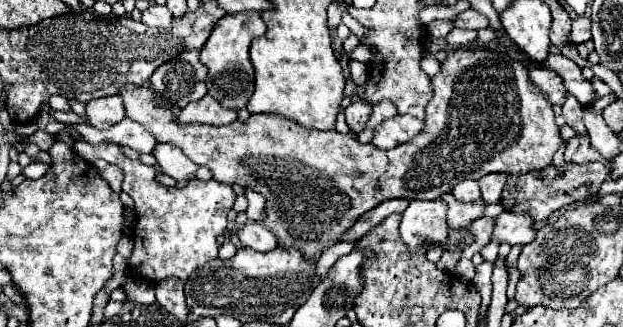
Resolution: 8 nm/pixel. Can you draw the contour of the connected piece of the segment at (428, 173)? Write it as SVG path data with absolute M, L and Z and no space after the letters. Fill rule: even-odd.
M450 50L448 58L442 62L442 70L432 76L434 98L426 108L424 130L420 136L416 136L416 140L400 144L392 150L380 150L374 144L362 144L352 132L340 134L336 130L312 130L276 114L256 114L246 122L236 120L234 124L220 128L200 124L180 126L166 106L158 106L154 102L152 90L148 86L122 88L120 96L124 98L126 116L140 122L158 142L176 144L192 162L198 166L208 166L218 182L240 184L262 194L266 198L266 216L262 224L274 232L278 238L278 248L296 248L308 262L318 262L322 252L338 244L364 212L370 212L376 208L376 204L382 204L388 198L436 200L440 194L452 192L452 188L466 178L480 180L492 172L520 176L550 166L552 156L564 144L564 140L548 102L562 106L566 90L560 76L544 68L530 68L530 82L528 68L520 60L512 60L510 56L488 50Z

